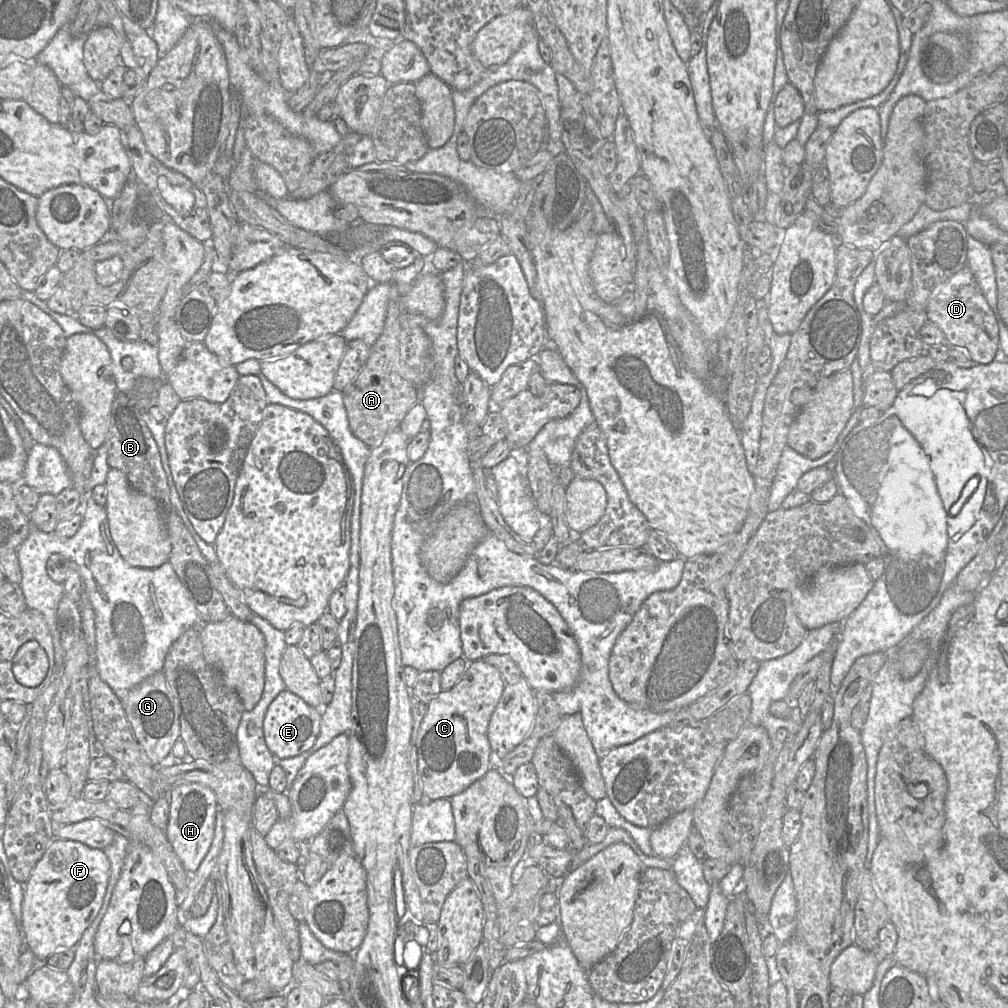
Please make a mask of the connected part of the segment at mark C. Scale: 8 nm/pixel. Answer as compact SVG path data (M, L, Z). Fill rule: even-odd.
M479 659L468 663L462 677L450 690L441 691L430 701L416 741L418 768L424 790L421 803L451 799L491 768L494 756L487 730L505 685L500 671Z

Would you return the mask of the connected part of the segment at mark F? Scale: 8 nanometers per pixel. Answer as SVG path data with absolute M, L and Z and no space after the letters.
M53 839L24 884L20 926L25 945L33 952L37 960L45 961L57 951L67 950L78 945L83 933L100 911L109 878L110 861L102 849L91 848L74 840Z

